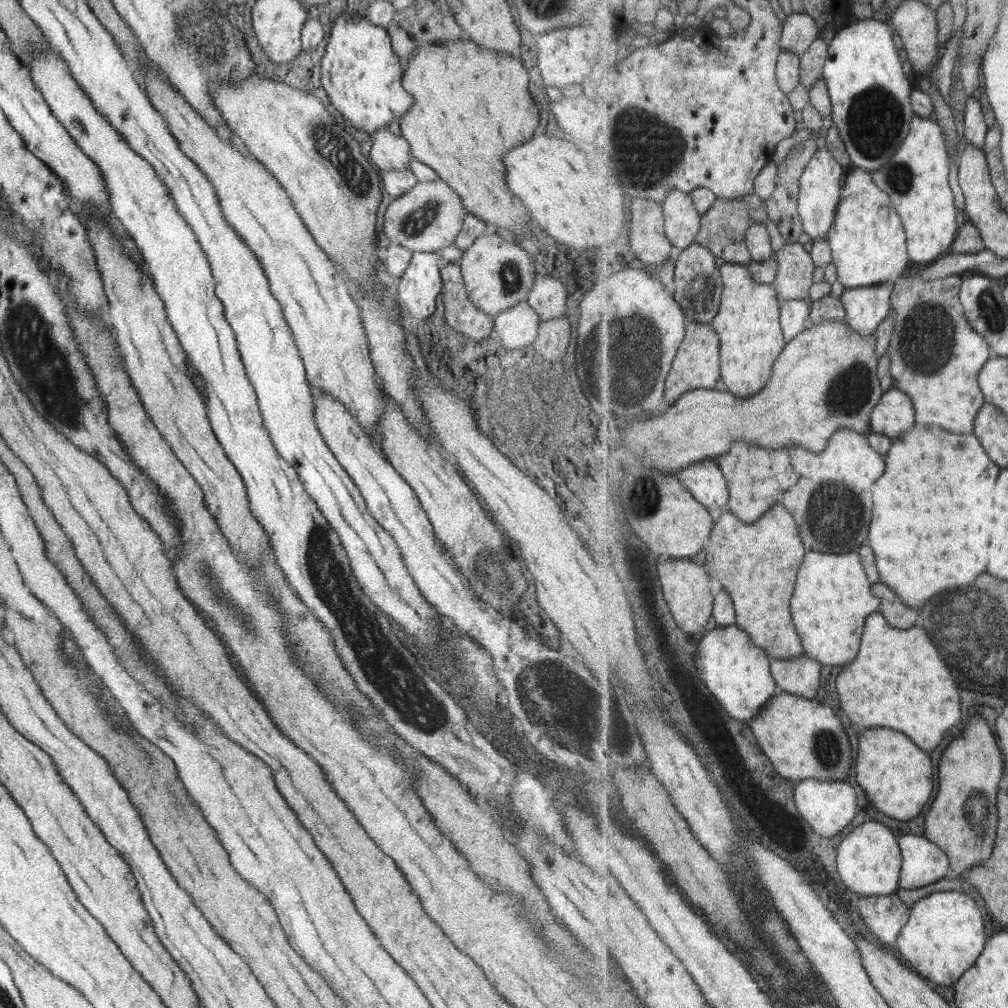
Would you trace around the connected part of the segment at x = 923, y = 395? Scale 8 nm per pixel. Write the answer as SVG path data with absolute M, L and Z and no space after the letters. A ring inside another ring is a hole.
M907 274L898 280L893 296L897 328L890 356L898 388L908 388L918 404L918 422L974 433L978 417L989 402L980 375L995 353L966 314L961 297L964 282L962 275L924 280L924 276Z

